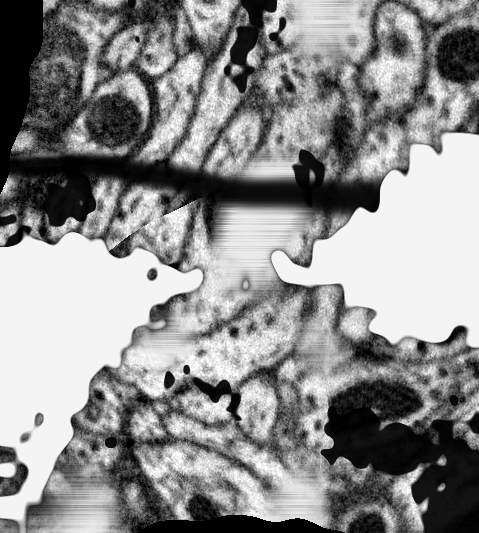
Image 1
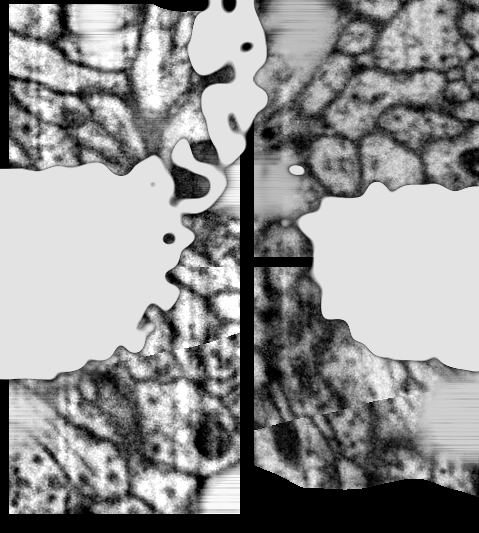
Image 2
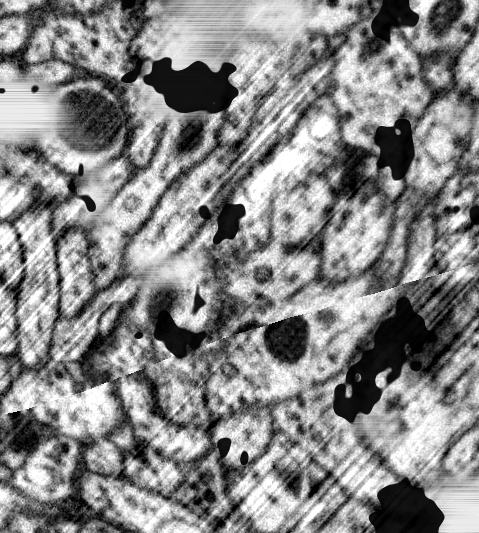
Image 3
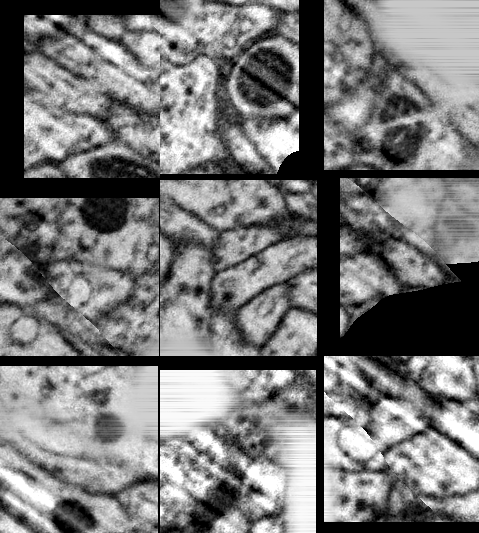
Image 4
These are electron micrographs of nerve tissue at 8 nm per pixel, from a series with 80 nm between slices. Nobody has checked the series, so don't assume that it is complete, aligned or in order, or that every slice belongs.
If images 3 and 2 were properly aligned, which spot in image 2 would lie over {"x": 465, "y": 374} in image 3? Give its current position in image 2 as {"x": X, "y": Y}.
{"x": 331, "y": 397}

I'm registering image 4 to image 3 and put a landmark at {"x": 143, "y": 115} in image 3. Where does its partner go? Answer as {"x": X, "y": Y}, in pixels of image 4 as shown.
{"x": 242, "y": 28}

